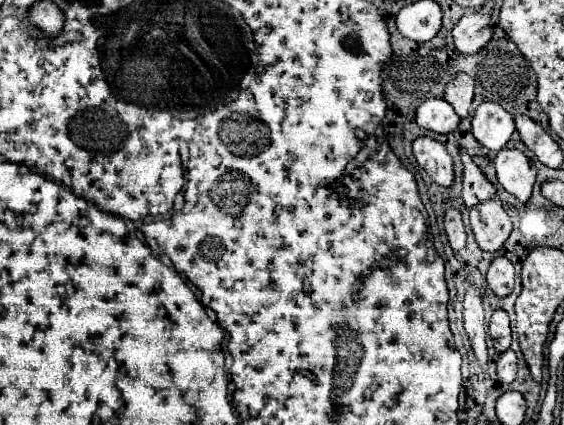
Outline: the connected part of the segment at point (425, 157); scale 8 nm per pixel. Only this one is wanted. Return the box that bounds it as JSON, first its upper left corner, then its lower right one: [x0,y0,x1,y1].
[413,136,453,188]

